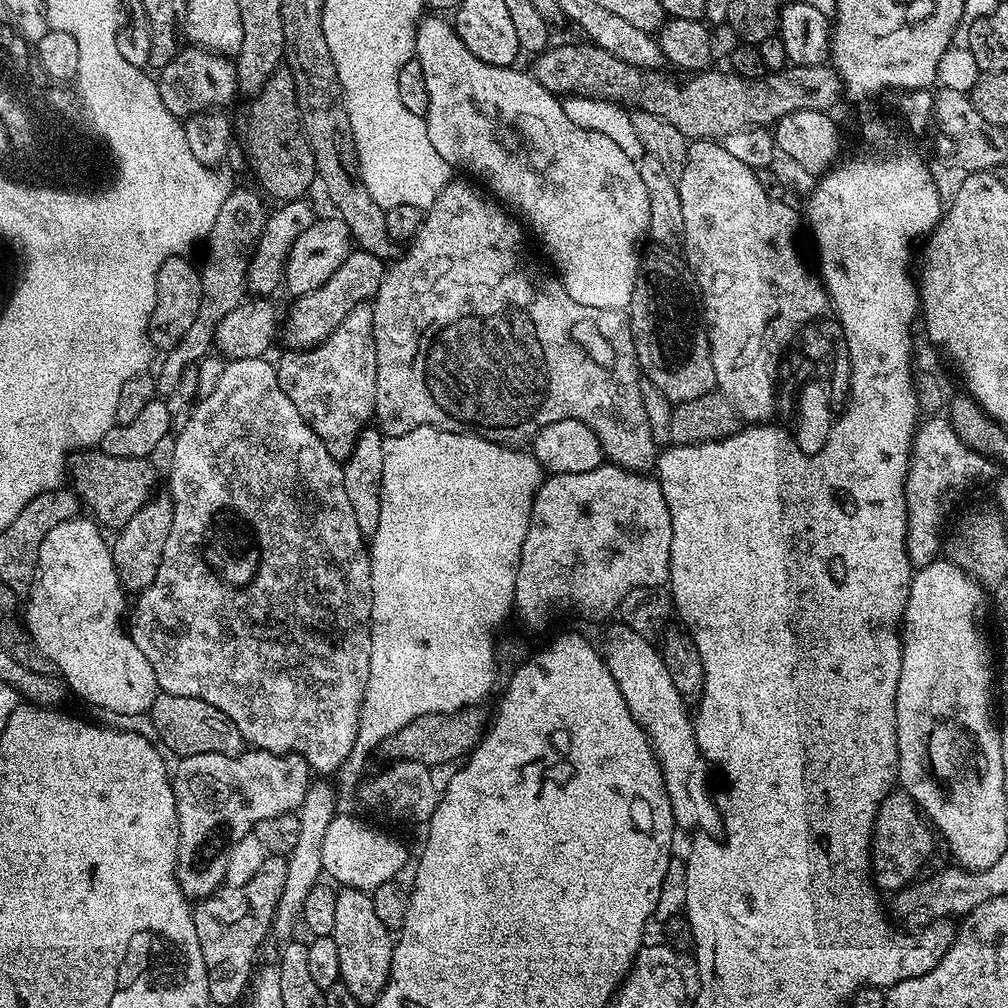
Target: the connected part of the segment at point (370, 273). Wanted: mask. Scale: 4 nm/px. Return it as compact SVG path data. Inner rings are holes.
M359 250L349 251L347 258L334 270L334 274L325 284L318 286L318 290L310 290L310 294L295 297L291 302L292 309L288 312L288 321L282 324L282 340L288 343L292 350L301 348L315 348L338 326L342 326L342 318L354 310L354 306L371 301L380 289L380 283L384 281L386 271L385 261L378 259L374 254Z

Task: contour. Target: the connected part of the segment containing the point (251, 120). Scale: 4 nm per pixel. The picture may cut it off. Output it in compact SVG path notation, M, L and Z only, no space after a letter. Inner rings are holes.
M287 66L274 70L262 90L247 101L248 113L240 132L244 135L244 152L252 163L255 183L276 202L287 202L307 197L308 187L317 183L316 163L308 136L300 124L300 111L296 105L296 87L292 71Z

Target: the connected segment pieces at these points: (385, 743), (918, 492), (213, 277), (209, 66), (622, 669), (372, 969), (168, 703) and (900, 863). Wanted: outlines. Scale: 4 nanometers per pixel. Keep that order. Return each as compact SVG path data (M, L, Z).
M473 706L471 708L463 708L461 712L426 714L406 726L402 726L402 730L398 730L394 734L387 736L387 738L380 743L378 749L379 755L384 755L385 758L388 759L388 762L409 760L410 762L418 762L419 764L427 764L429 766L452 763L452 765L455 765L457 762L463 761L465 757L471 753L472 749L479 744L480 739L484 737L485 731L490 723L489 713L484 713L484 710L483 707Z
M945 415L927 418L919 423L915 438L912 440L912 455L909 456L907 482L904 484L904 499L907 502L907 534L905 548L908 560L915 569L925 568L935 561L942 552L944 544L944 529L948 513L951 512L958 496L963 492L963 486L974 488L989 481L991 483L998 474L995 461L981 455L966 446L953 428L950 419Z
M233 187L224 200L222 210L218 212L218 218L214 218L214 226L208 231L206 237L208 257L205 258L200 268L202 302L198 302L198 318L194 318L190 330L186 330L182 342L178 342L176 349L167 353L165 360L168 361L161 366L160 372L155 373L156 391L161 397L172 398L176 387L180 384L180 379L184 376L182 353L211 353L216 342L216 331L222 318L226 318L230 310L243 304L246 299L248 264L252 260L252 252L256 248L256 243L260 241L266 219L264 204L260 201L261 193L255 187L252 188Z
M188 46L177 52L176 57L165 68L159 69L158 87L166 110L174 117L191 118L205 110L220 110L224 108L223 104L230 103L235 96L238 96L236 65L229 57L221 56L218 52L209 52L207 48Z
M613 622L604 636L602 655L608 663L608 673L618 682L630 714L639 724L644 725L648 741L652 743L652 752L660 763L660 773L664 780L687 780L684 777L686 768L692 770L696 761L701 759L696 745L696 730L689 705L674 690L670 670L660 657L659 647L649 637L630 630L630 626Z
M341 887L336 894L338 907L334 909L334 946L338 946L340 983L358 998L362 1006L370 1006L382 994L392 978L393 933L374 914L371 895L357 888Z
M160 692L152 703L150 717L152 728L156 731L155 739L165 749L176 755L176 758L193 756L194 754L226 754L241 756L246 750L244 735L210 702L202 702L198 698L178 697L169 692Z
M893 790L880 803L876 820L872 823L872 847L870 849L870 872L877 889L907 888L917 879L919 867L933 855L934 832L916 806L912 796L903 790Z

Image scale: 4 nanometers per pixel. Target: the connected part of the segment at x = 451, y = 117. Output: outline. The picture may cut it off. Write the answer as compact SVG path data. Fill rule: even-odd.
M425 15L417 23L414 56L415 59L420 61L422 74L426 78L428 111L424 116L424 121L428 127L430 142L434 142L434 150L438 150L438 154L442 154L442 158L446 163L452 165L453 169L460 171L461 168L462 171L469 172L469 174L464 173L469 177L477 176L477 178L472 178L479 181L481 185L488 184L489 189L487 188L487 191L501 205L507 206L513 213L521 212L528 219L529 225L527 224L527 227L530 229L530 232L530 227L532 227L532 232L540 239L541 246L548 251L548 256L552 259L553 264L551 264L551 267L558 273L558 279L563 284L566 294L570 294L570 298L574 298L574 302L578 302L582 306L627 309L628 304L632 301L638 271L636 239L648 232L648 223L650 222L650 198L646 194L646 186L642 182L642 174L640 173L637 161L631 160L626 154L626 150L622 150L622 146L618 146L618 142L613 142L611 138L606 138L606 134L598 134L594 130L586 130L585 128L574 126L574 122L570 122L570 118L566 118L566 110L563 103L553 96L551 92L547 92L532 77L531 71L524 70L524 72L519 72L519 67L516 66L509 66L507 68L490 66L486 62L482 62L482 58L474 58L474 54L470 54L470 50L466 50L466 46L462 42L460 35L456 32L455 27L449 21L447 24L440 17L443 15L428 15Z

